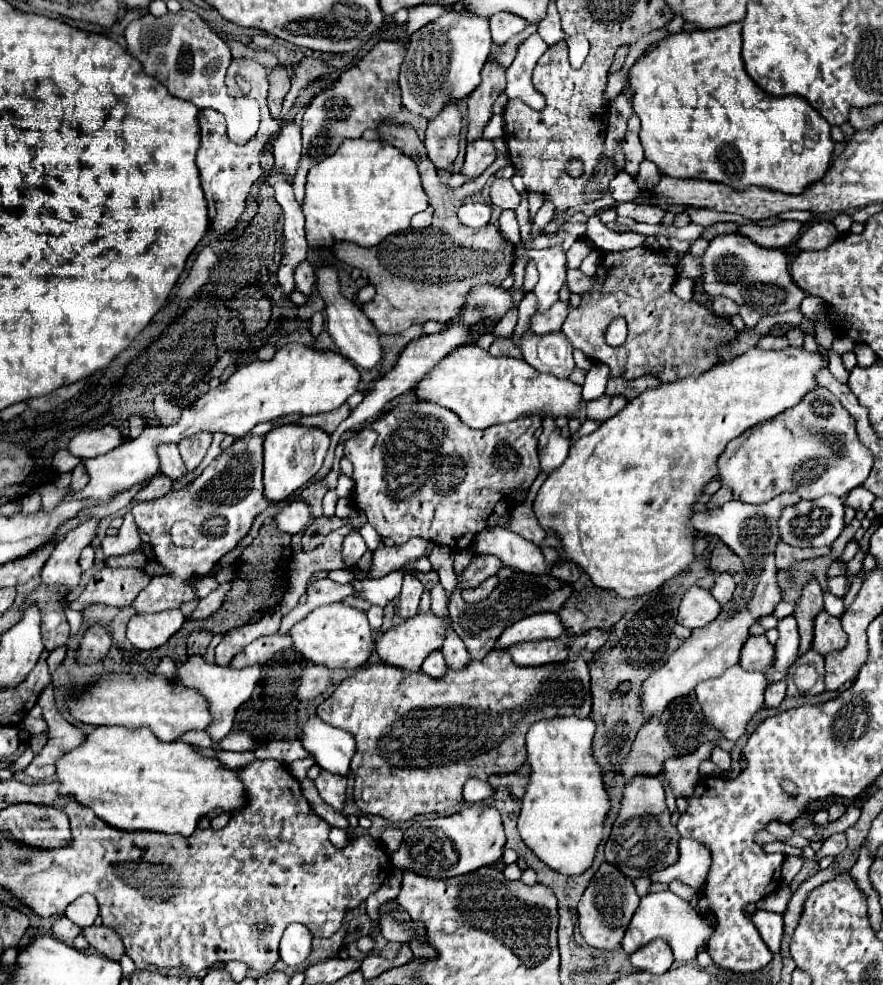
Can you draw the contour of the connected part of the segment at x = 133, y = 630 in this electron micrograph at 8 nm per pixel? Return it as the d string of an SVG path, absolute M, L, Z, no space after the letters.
M179 609L161 611L155 615L135 615L127 627L127 639L137 649L157 649L165 645L183 623L185 617Z

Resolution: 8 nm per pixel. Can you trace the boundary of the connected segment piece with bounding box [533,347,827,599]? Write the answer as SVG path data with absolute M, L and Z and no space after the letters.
M789 347L785 351L749 349L747 353L735 357L733 361L719 363L719 365L711 367L709 371L705 371L705 373L701 373L697 377L689 375L685 379L679 379L679 381L673 381L673 383L663 383L659 387L643 391L639 397L635 397L633 401L629 401L625 405L625 409L621 409L615 417L611 417L605 423L601 423L591 435L585 435L585 437L581 437L581 439L577 439L577 441L571 443L569 457L565 459L565 465L561 465L559 469L555 469L553 473L547 475L545 483L541 485L541 489L537 491L537 497L533 501L533 511L535 511L535 517L537 517L539 525L545 531L551 531L551 533L555 533L561 539L561 549L563 549L565 557L569 561L573 561L581 571L585 571L595 587L613 591L621 599L635 599L635 597L643 597L643 595L649 595L649 593L653 593L657 589L661 589L669 579L673 579L673 577L681 575L683 571L687 571L689 565L695 559L693 545L695 545L695 539L697 539L697 531L691 525L691 517L693 517L691 507L699 501L705 485L709 481L713 481L713 479L719 477L717 459L723 453L725 445L729 441L733 441L735 437L739 437L749 427L759 425L763 421L769 421L777 413L781 413L781 411L793 407L793 405L797 405L807 391L811 391L811 389L817 387L817 383L813 381L813 377L825 365L827 363L825 363L825 359L823 359L821 353L809 353L803 347Z

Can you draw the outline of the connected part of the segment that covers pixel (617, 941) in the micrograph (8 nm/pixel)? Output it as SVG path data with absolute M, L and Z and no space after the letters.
M603 863L593 875L587 891L583 893L577 913L579 913L579 931L587 945L601 951L615 951L621 947L621 939L627 931L627 925L639 905L639 895L635 893L633 883L611 863Z

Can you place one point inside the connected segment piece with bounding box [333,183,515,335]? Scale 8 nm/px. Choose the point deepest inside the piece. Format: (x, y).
(425, 275)

